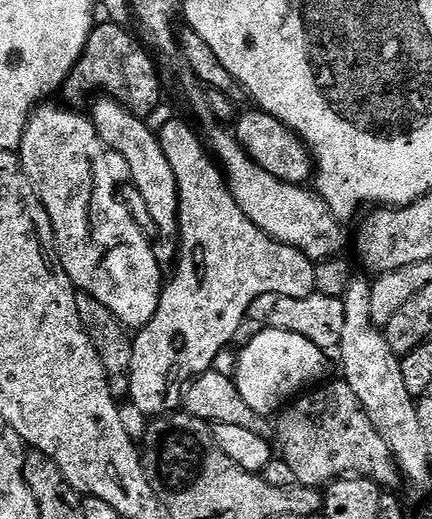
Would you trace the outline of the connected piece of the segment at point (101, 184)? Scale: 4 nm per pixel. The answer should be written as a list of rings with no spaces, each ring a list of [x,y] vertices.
[[[56,102],[41,103],[28,119],[18,155],[30,182],[36,185],[36,192],[50,218],[56,253],[76,289],[98,298],[98,302],[102,302],[102,306],[106,306],[106,310],[110,310],[110,314],[114,314],[114,318],[118,318],[125,328],[142,329],[150,318],[154,318],[154,310],[158,310],[162,265],[154,254],[149,233],[147,236],[140,229],[131,210],[120,201],[120,183],[129,179],[126,158],[102,142],[98,130],[85,113],[83,116],[76,112],[80,110],[75,107],[52,103]]]

